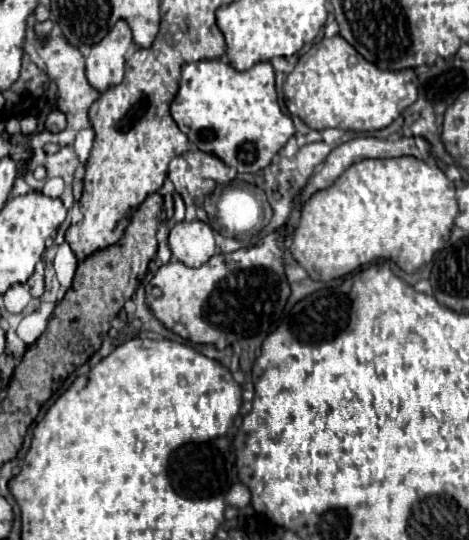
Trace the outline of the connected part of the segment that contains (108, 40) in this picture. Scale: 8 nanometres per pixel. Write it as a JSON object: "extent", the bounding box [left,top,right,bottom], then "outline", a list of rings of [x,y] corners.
{"extent":[86,20,132,92],"outline":[[[120,20],[102,42],[92,46],[86,58],[86,78],[92,88],[106,92],[124,78],[124,54],[132,46],[132,32],[124,20]]]}

